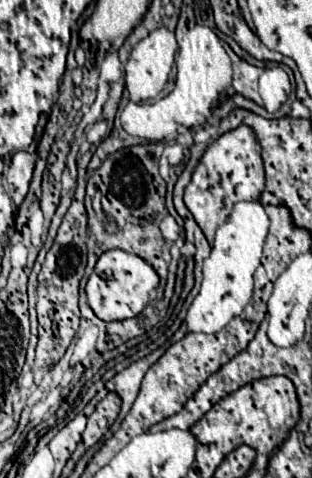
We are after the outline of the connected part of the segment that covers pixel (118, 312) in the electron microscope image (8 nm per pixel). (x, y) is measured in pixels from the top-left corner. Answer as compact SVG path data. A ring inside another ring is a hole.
M112 249L100 255L88 283L86 283L86 295L88 305L94 311L94 315L102 321L124 321L132 319L142 313L142 309L148 305L150 291L154 291L160 283L158 273L152 265L148 265L144 259L140 259L134 253L126 253L122 249Z

